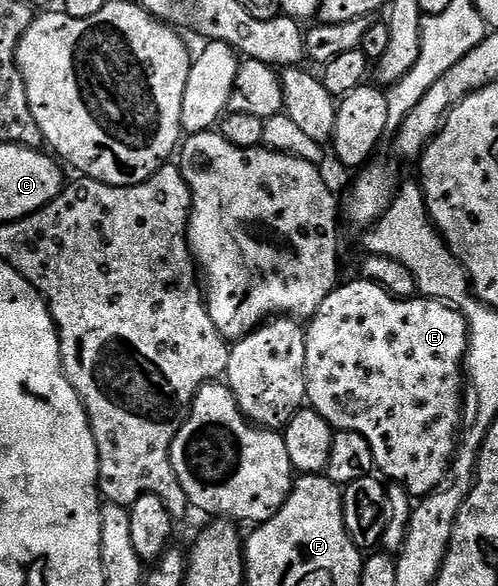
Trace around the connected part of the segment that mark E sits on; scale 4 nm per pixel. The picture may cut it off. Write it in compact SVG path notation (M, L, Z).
M365 280L357 281L343 281L335 286L305 327L306 402L329 426L333 426L335 431L360 432L360 436L364 436L364 440L368 440L372 448L377 473L383 479L403 486L406 493L411 496L425 496L445 483L450 473L450 463L454 461L454 451L458 444L458 435L464 417L464 363L466 350L470 346L470 326L466 323L466 317L462 315L461 310L443 299L421 296L395 298L383 286Z

